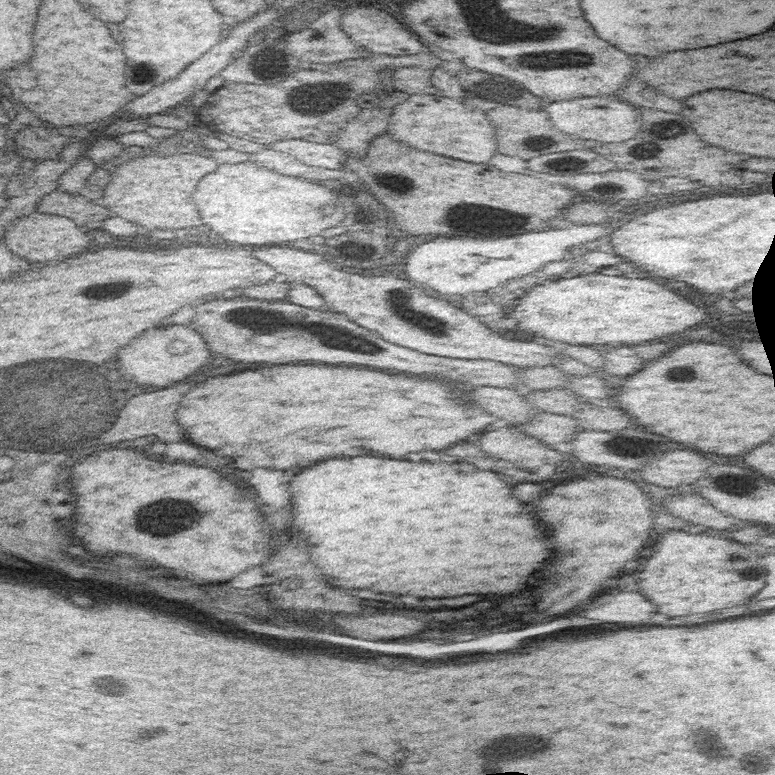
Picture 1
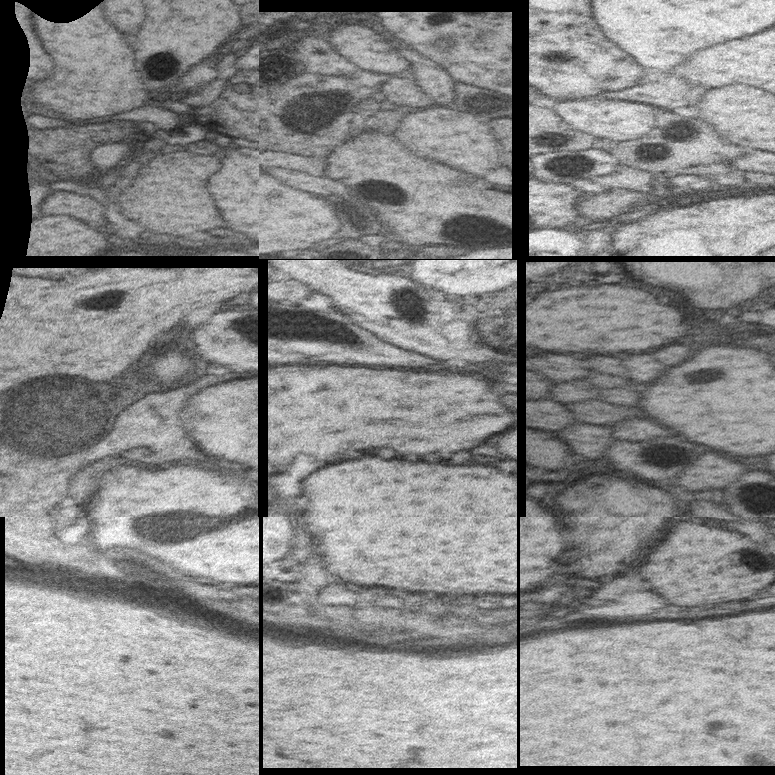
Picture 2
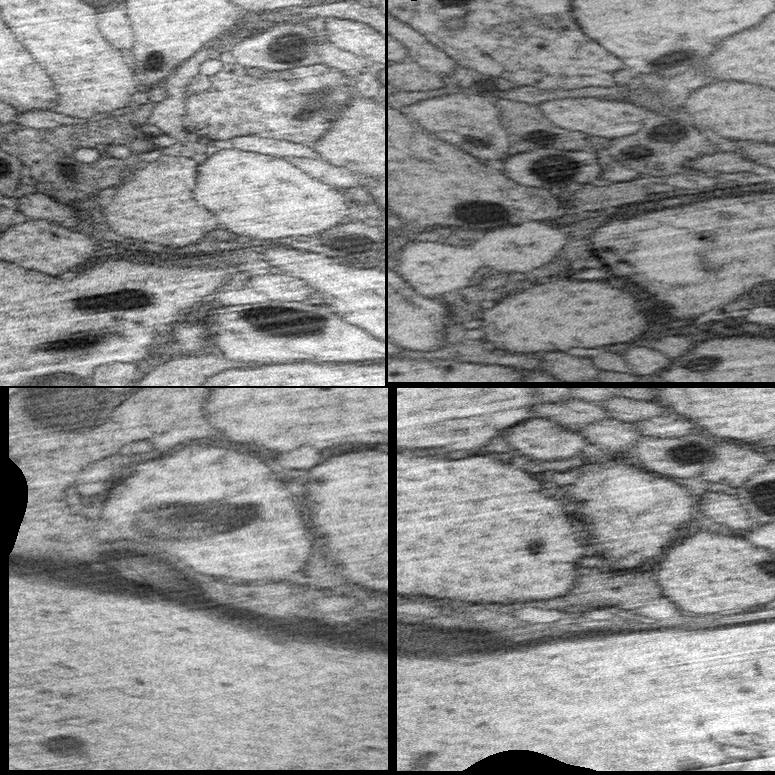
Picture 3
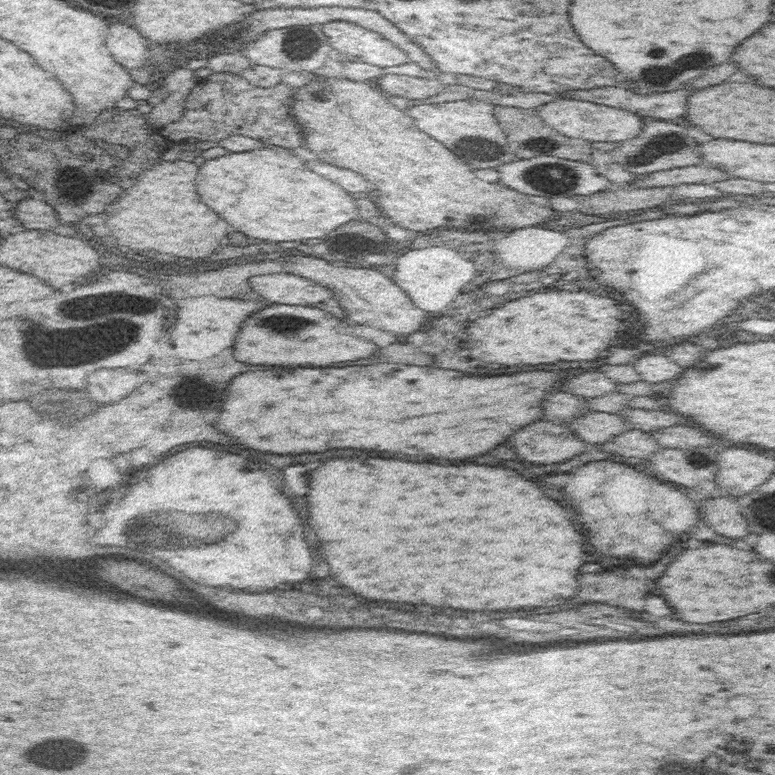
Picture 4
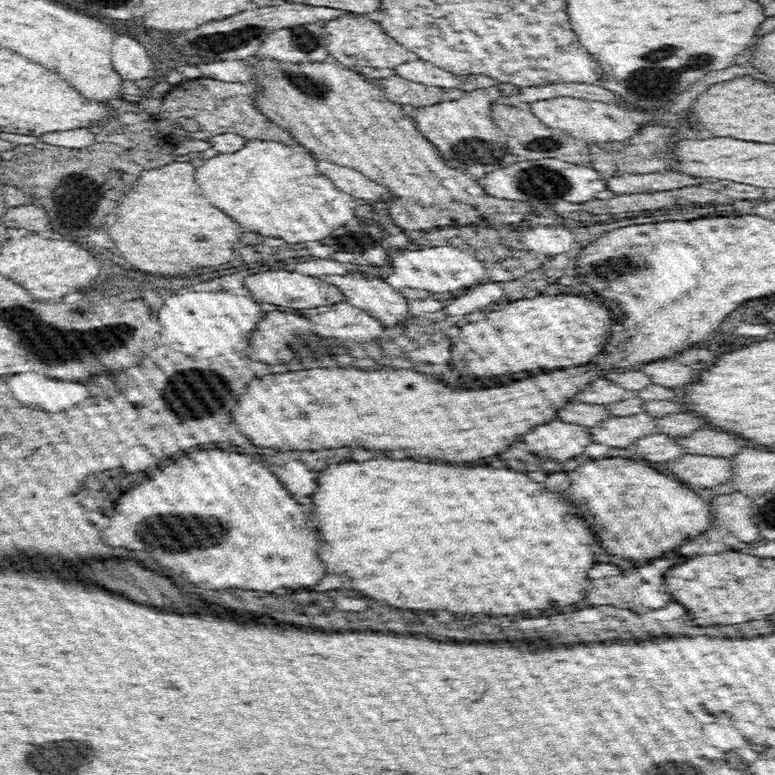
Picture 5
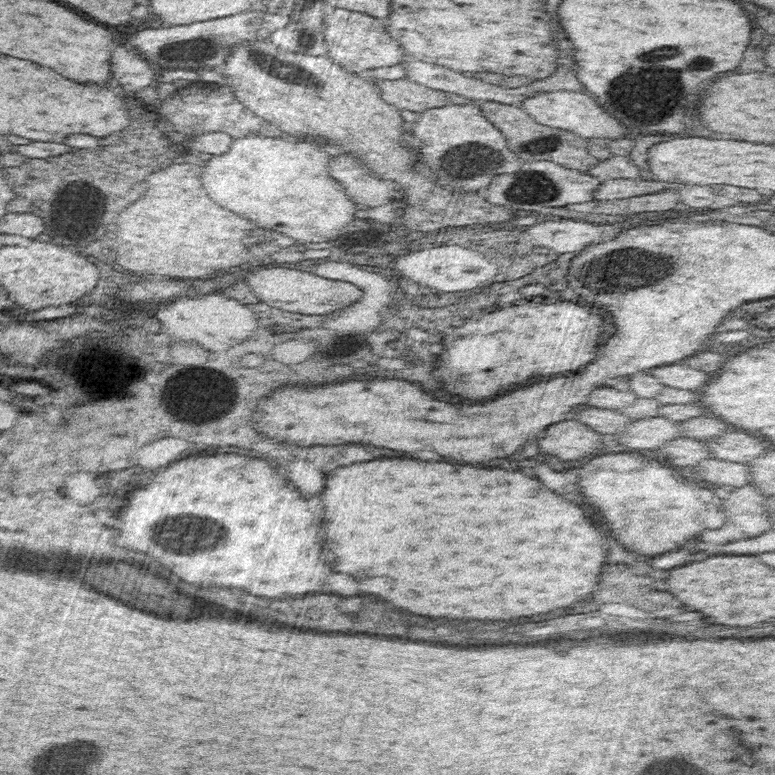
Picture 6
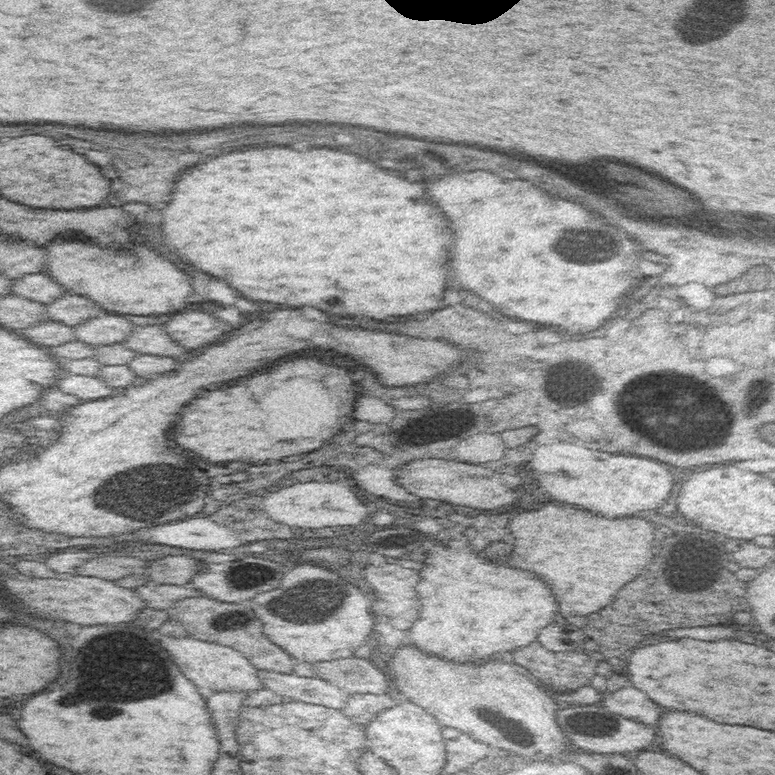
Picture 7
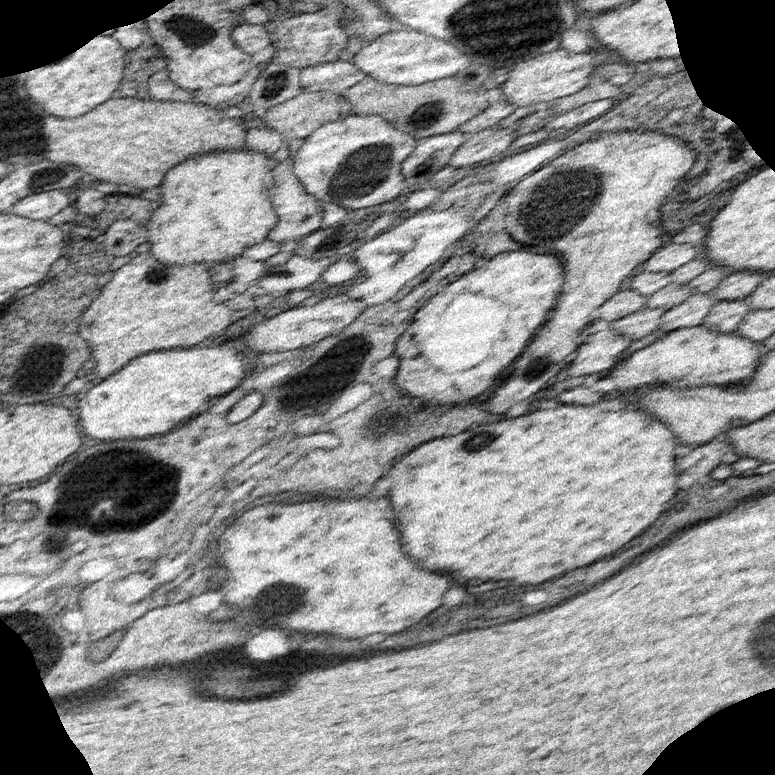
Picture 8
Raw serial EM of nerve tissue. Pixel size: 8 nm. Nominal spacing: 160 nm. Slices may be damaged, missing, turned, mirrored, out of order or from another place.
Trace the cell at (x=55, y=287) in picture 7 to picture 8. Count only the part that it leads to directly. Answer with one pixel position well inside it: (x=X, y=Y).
(x=759, y=325)

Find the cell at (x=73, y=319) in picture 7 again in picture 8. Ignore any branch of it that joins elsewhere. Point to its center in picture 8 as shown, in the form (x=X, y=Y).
(x=725, y=317)

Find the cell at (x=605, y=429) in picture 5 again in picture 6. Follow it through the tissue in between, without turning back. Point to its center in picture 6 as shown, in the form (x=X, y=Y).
(x=651, y=433)

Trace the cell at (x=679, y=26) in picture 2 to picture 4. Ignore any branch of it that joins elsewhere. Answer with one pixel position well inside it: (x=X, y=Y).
(x=662, y=28)

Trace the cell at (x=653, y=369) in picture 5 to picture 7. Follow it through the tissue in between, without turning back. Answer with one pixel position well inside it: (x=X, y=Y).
(x=87, y=388)

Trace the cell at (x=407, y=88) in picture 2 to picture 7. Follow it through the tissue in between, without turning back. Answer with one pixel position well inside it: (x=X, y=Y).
(x=355, y=675)

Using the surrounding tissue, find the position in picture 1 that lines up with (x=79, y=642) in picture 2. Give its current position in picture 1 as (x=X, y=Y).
(x=74, y=642)

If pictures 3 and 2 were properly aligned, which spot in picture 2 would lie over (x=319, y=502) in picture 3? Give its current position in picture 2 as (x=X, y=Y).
(x=319, y=508)

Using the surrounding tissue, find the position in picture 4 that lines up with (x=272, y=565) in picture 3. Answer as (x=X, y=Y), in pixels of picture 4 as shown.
(x=263, y=570)

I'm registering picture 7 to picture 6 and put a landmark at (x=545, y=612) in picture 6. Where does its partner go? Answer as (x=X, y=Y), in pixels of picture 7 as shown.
(x=237, y=158)

